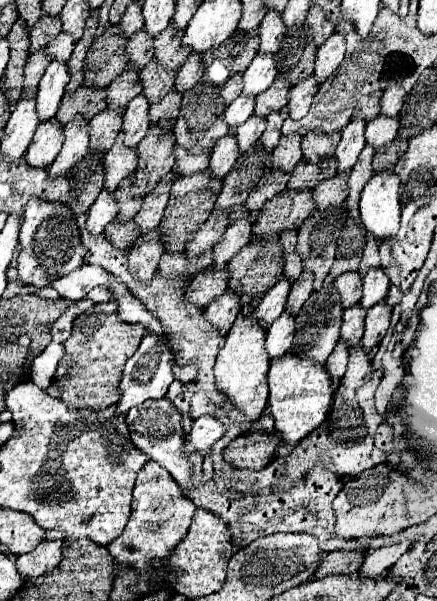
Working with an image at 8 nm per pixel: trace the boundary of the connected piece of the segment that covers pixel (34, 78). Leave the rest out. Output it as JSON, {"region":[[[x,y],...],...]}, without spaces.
{"region":[[[40,50],[28,58],[28,64],[24,68],[24,88],[22,88],[20,98],[32,98],[36,94],[36,84],[40,82],[40,76],[48,68],[48,64],[50,64],[50,58],[46,56],[44,50]]]}

